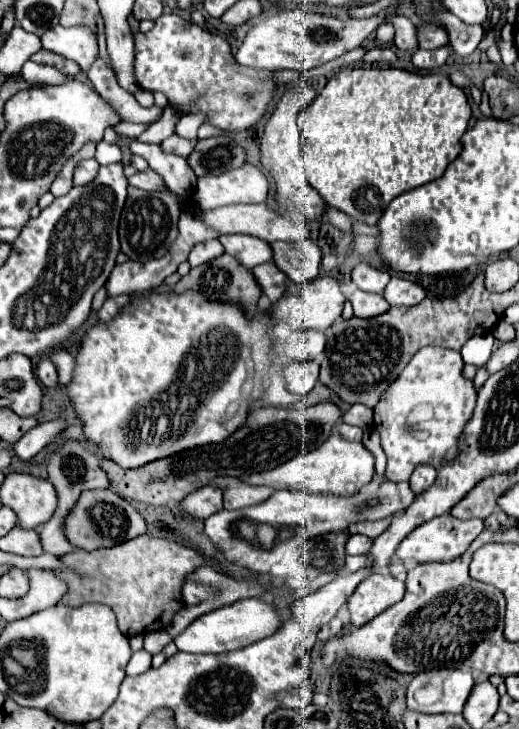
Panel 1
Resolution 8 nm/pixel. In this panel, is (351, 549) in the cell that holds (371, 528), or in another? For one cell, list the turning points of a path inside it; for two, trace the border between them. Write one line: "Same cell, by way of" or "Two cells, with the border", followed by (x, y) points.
Two cells, with the border (349, 536), (355, 534), (362, 534), (367, 535), (370, 539), (373, 539)

